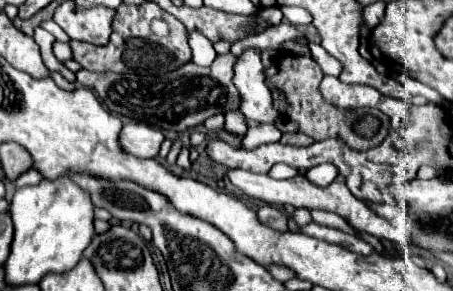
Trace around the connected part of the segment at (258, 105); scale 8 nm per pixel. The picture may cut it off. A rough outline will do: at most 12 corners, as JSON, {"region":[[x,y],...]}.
{"region":[[248,47],[234,63],[240,111],[274,121],[264,85],[262,49]]}

